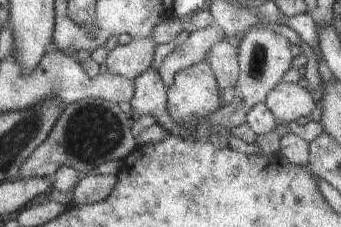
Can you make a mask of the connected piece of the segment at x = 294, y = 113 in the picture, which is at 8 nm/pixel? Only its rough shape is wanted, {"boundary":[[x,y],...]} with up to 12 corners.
{"boundary":[[283,82],[265,102],[279,124],[307,120],[317,108],[313,92]]}

